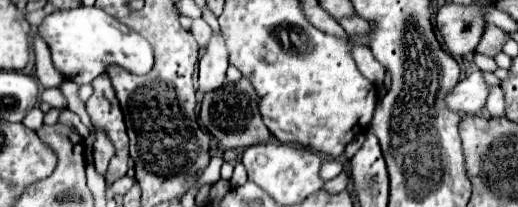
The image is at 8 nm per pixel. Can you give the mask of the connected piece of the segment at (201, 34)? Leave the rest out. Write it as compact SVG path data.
M196 19L194 27L192 27L192 35L196 37L196 41L198 41L200 47L206 47L208 41L210 41L210 37L212 37L212 29L210 29L210 25L204 19Z

